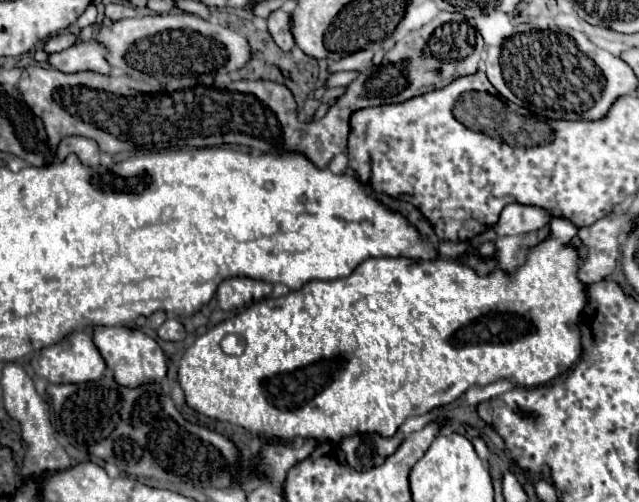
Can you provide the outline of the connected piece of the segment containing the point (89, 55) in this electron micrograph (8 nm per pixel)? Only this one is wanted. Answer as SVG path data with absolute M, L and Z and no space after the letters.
M96 41L78 43L60 53L52 53L48 65L62 73L78 73L78 71L96 71L102 75L110 73L110 65L104 57L104 49Z

